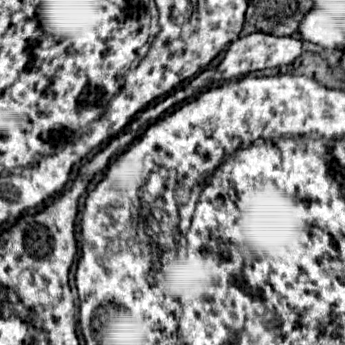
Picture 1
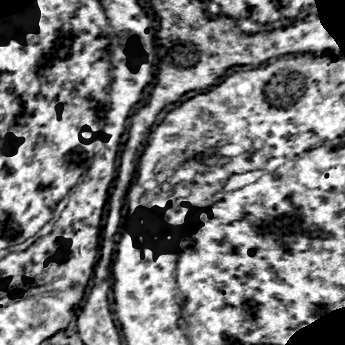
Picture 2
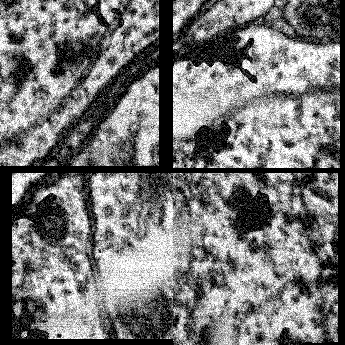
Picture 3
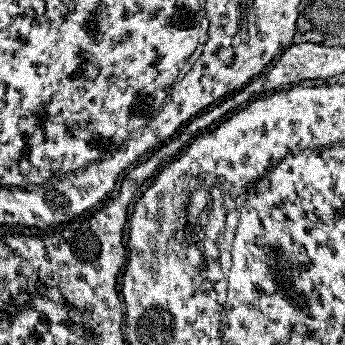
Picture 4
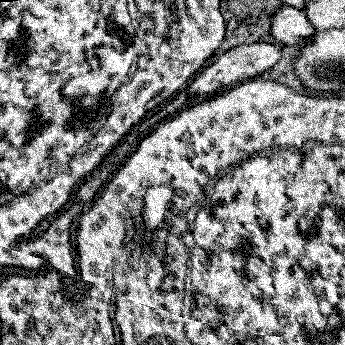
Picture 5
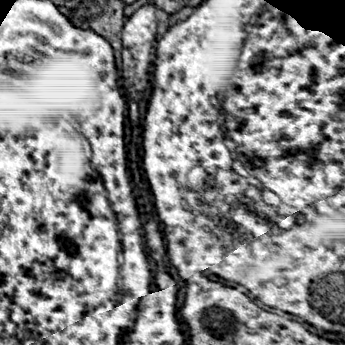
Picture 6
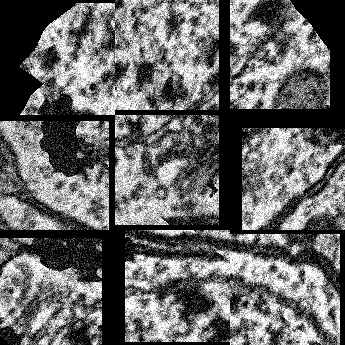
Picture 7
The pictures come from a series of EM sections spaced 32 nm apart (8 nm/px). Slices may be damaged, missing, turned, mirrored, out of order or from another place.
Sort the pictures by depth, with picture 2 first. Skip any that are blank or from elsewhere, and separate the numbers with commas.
2, 4, 1, 7, 5, 3, 6

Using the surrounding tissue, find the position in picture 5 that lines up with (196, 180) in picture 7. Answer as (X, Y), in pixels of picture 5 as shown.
(131, 217)

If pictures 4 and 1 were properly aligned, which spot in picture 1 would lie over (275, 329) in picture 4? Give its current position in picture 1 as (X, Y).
(230, 319)

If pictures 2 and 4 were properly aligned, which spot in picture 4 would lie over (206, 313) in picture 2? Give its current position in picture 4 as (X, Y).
(335, 168)

